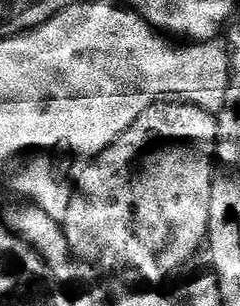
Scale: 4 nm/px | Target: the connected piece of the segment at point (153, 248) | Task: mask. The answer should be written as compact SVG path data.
M181 101L157 103L146 109L115 143L94 158L88 169L78 178L78 187L74 190L74 196L68 205L68 213L60 220L75 260L83 264L84 262L91 263L92 266L99 267L100 270L107 271L110 275L127 275L128 278L135 279L138 282L135 284L138 285L162 285L158 283L172 278L198 250L200 252L203 250L206 243L209 201L216 174L217 147L218 121L211 112Z

